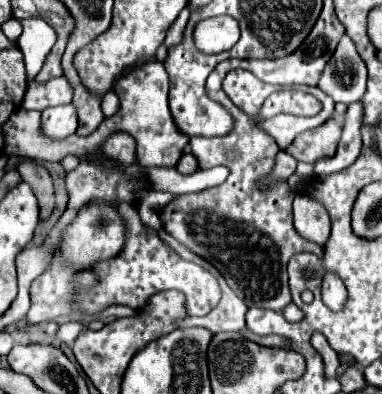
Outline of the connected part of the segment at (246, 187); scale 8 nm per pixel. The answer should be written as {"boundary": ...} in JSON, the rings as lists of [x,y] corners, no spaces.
{"boundary":[[[234,118],[234,130],[226,136],[193,136],[190,148],[200,170],[226,166],[230,174],[224,184],[194,194],[182,194],[178,200],[172,200],[162,208],[162,224],[166,232],[190,252],[208,260],[248,306],[282,312],[282,308],[292,302],[286,274],[288,260],[298,252],[312,252],[322,258],[324,250],[296,234],[292,226],[294,192],[288,182],[274,182],[268,188],[262,188],[260,184],[260,180],[268,178],[274,170],[276,154],[280,152],[278,144],[262,130],[238,126],[238,118]]]}

